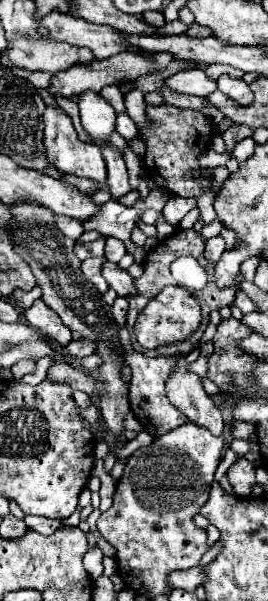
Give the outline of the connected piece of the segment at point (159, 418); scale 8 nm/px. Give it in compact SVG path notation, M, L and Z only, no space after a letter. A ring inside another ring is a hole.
M122 328L122 332L120 332L120 342L124 342L124 346L126 346L128 366L132 368L132 380L130 380L130 392L128 392L130 408L134 412L134 416L146 426L146 430L152 436L160 436L160 434L166 434L170 430L180 428L184 422L190 422L188 418L184 418L184 414L180 414L180 410L176 410L170 404L170 400L166 398L166 392L164 392L164 380L174 370L174 360L172 360L172 357L148 357L140 354L138 350L132 348L130 332L126 328Z

